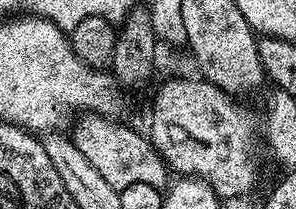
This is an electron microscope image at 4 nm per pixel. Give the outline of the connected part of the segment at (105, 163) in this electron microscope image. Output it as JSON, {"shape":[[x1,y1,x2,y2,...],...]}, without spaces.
{"shape":[[86,112,78,117,77,125,71,131,73,144,103,177,103,182,111,185,116,192,122,192,127,186,135,186,138,182,147,182,147,186,159,189,170,183,169,168,144,131,136,132,125,124,117,124,121,122,116,119,99,116,96,112]]}

